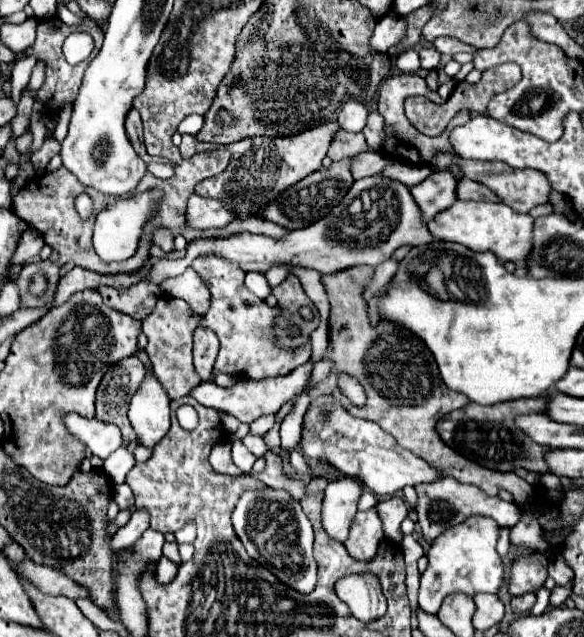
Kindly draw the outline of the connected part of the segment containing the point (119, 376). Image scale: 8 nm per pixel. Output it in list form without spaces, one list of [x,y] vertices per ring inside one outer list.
[[[132,355],[114,363],[112,369],[108,369],[106,375],[102,377],[100,387],[96,391],[96,419],[118,425],[124,443],[136,439],[126,413],[128,413],[128,401],[140,387],[142,379],[144,379],[144,363]]]

